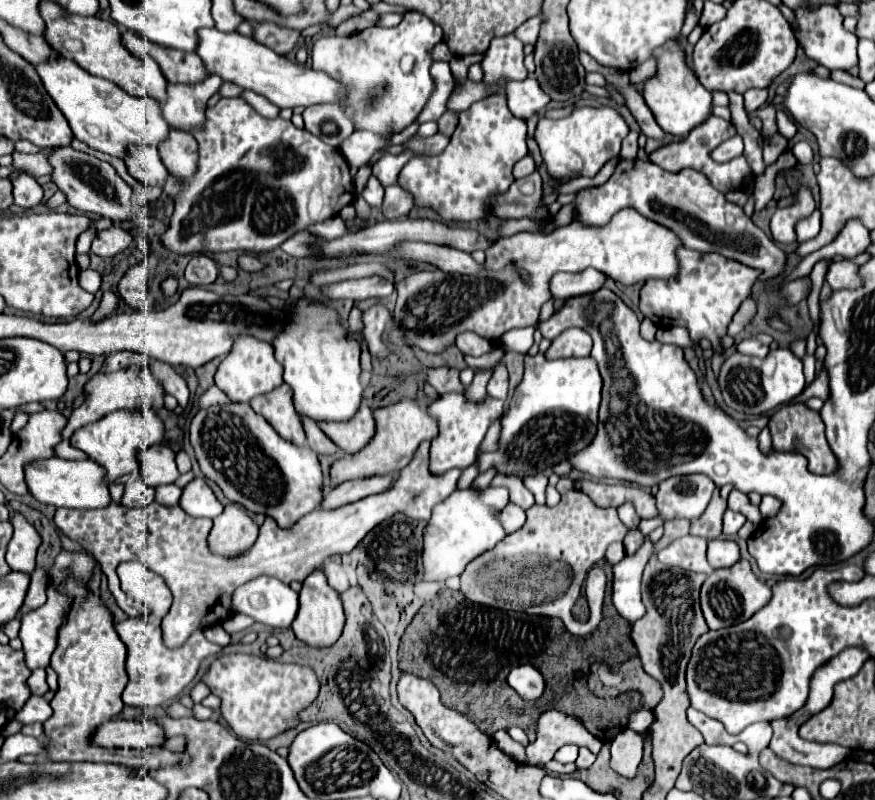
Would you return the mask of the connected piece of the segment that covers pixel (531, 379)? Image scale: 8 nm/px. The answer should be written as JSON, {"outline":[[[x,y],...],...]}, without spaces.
{"outline":[[[544,354],[526,356],[524,378],[518,384],[510,402],[508,414],[502,418],[500,450],[478,456],[480,470],[494,467],[500,474],[536,474],[550,470],[560,460],[588,446],[594,438],[598,424],[598,406],[602,378],[596,360],[586,358],[560,358],[546,360]]]}

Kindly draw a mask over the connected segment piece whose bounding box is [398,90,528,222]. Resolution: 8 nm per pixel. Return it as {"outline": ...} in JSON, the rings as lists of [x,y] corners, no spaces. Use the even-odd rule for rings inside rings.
{"outline":[[[502,90],[474,102],[468,110],[458,114],[458,126],[450,136],[448,146],[438,156],[416,156],[410,158],[398,178],[400,188],[412,194],[416,208],[432,208],[444,222],[470,222],[486,216],[486,198],[504,192],[512,182],[512,166],[526,156],[526,122],[512,116],[506,106]]]}

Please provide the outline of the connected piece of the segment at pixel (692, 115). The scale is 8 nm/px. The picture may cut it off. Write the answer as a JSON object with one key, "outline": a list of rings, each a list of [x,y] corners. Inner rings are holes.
{"outline":[[[668,40],[664,46],[656,48],[652,52],[652,58],[656,58],[656,74],[644,82],[642,98],[652,110],[656,124],[674,136],[686,136],[694,126],[702,124],[712,110],[712,96],[710,92],[698,82],[692,68],[686,64],[684,46],[678,40]]]}

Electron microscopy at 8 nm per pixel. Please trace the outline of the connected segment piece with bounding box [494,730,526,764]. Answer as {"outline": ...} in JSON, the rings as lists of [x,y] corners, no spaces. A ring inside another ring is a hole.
{"outline":[[[498,730],[494,734],[494,742],[502,752],[506,752],[515,762],[524,764],[526,762],[525,747],[514,741],[506,730]]]}

